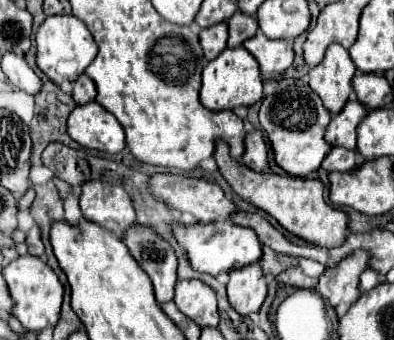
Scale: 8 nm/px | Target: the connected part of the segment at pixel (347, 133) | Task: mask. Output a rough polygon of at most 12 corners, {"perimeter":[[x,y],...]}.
{"perimeter":[[350,99],[332,117],[326,141],[356,149],[356,125],[368,109]]}

